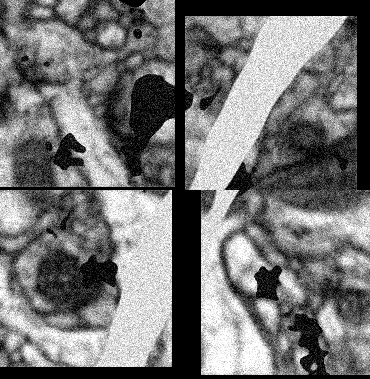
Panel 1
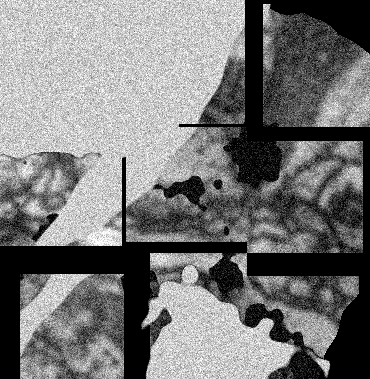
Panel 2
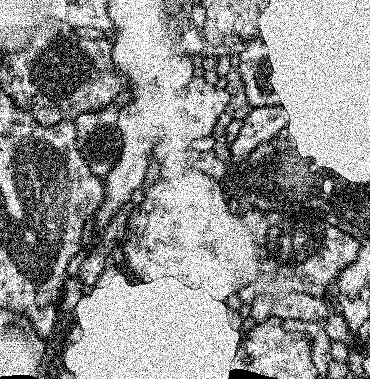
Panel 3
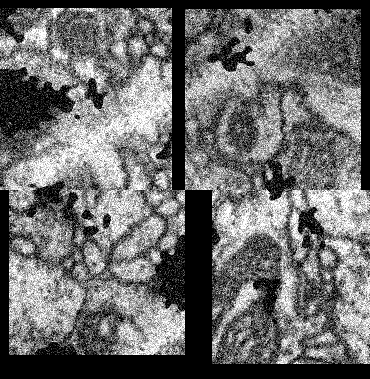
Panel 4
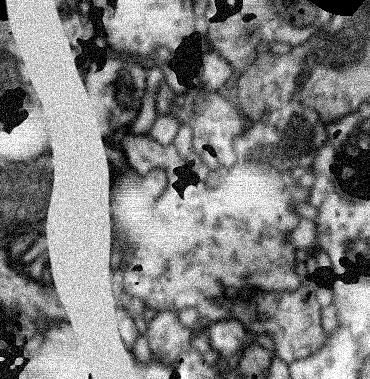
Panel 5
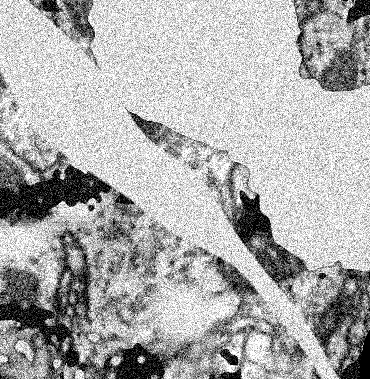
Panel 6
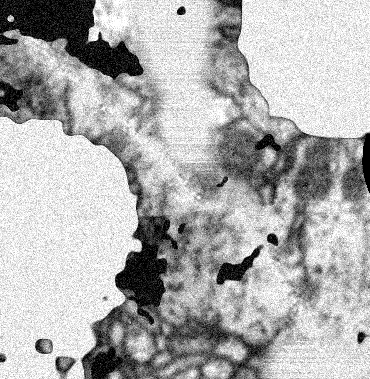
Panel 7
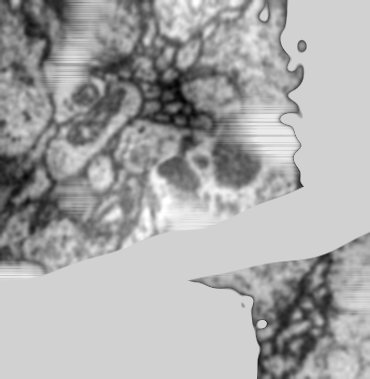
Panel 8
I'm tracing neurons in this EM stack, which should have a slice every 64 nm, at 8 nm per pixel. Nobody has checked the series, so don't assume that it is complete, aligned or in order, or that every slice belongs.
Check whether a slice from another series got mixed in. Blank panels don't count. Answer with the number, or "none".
none

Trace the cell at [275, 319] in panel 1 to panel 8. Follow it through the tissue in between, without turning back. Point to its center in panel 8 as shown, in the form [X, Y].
[186, 56]

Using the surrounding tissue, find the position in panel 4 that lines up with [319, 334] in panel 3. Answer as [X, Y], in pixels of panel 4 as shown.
[153, 250]

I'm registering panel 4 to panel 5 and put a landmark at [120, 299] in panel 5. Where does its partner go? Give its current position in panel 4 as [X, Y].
[93, 276]

